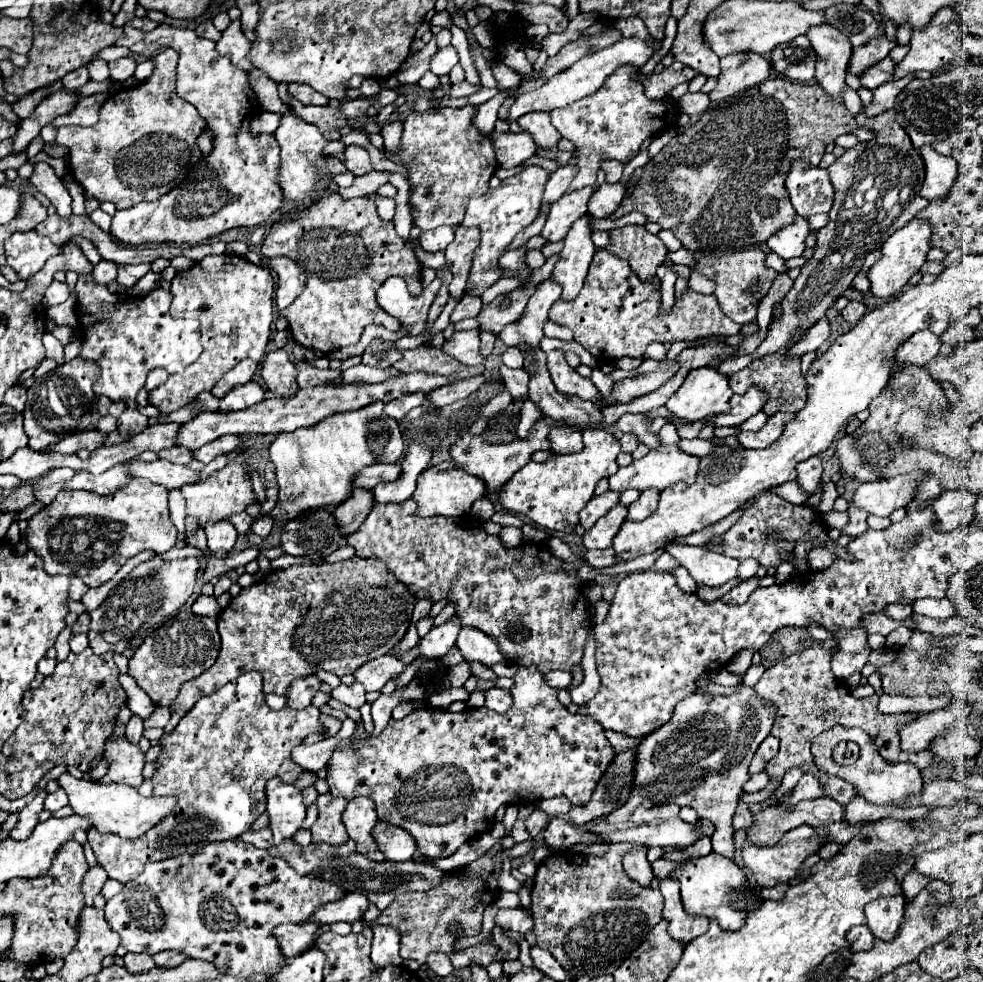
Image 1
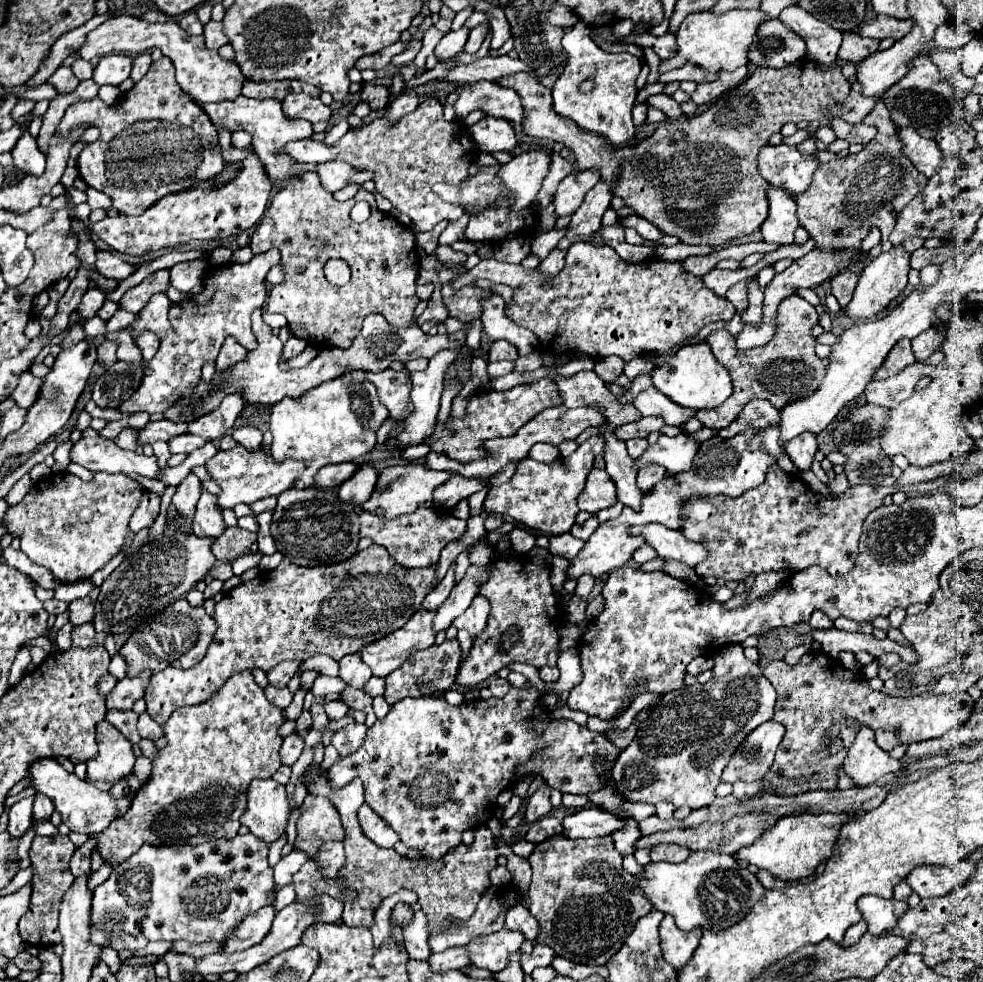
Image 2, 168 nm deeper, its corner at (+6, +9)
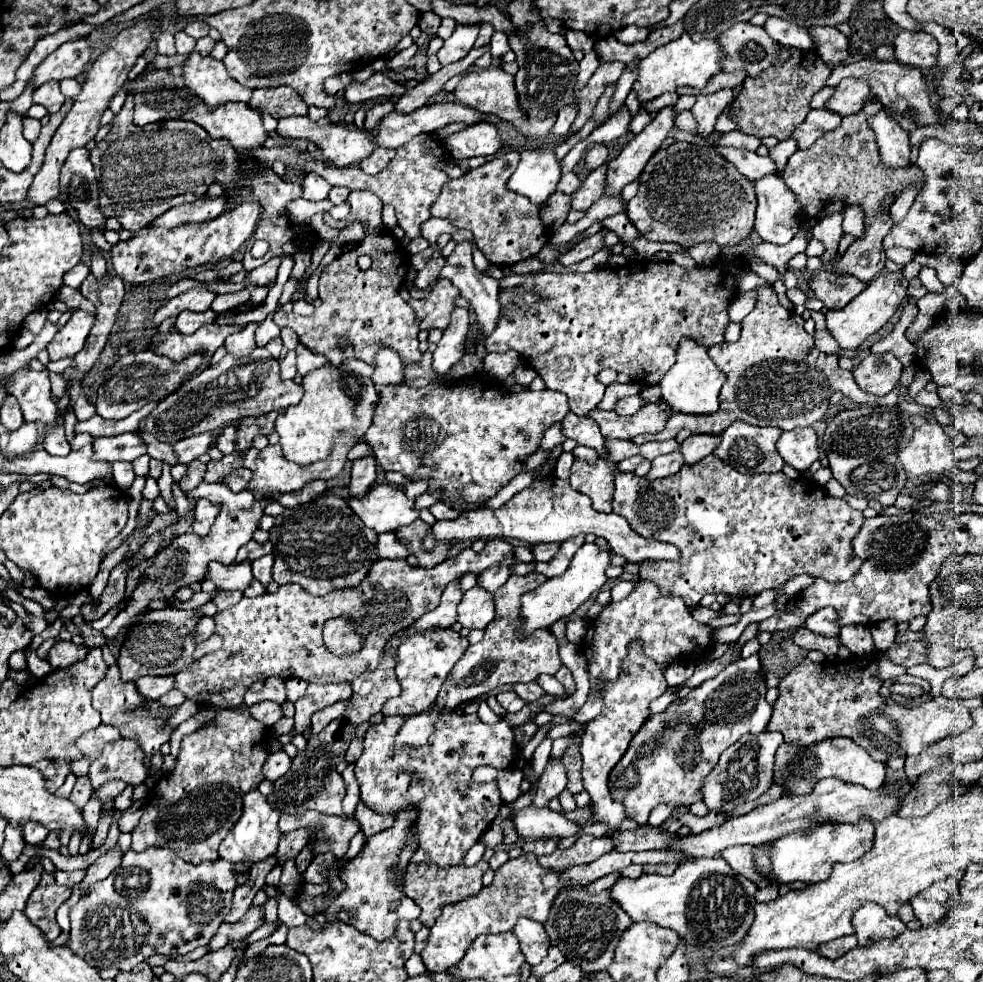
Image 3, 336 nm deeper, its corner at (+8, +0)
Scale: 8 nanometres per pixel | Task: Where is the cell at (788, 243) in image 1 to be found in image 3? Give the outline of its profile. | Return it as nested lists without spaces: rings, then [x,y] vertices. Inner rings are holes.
[[[766,175],[754,181],[758,199],[754,231],[762,241],[784,245],[788,243],[802,223],[802,211],[796,195],[788,191],[780,175]]]

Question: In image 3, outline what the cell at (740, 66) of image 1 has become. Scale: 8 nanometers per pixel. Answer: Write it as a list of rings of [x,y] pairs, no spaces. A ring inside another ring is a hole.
[[[716,91],[712,95],[698,95],[696,105],[692,107],[692,115],[698,123],[696,127],[696,135],[706,139],[714,133],[714,123],[718,119],[718,115],[728,107],[728,103],[734,99],[732,91],[728,91],[728,95],[722,95],[724,91]]]

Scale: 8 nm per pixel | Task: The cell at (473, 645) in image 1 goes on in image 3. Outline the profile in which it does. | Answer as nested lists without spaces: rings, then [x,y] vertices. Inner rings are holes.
[[[474,587],[464,593],[458,605],[458,621],[466,629],[484,629],[494,619],[494,597],[482,587]]]

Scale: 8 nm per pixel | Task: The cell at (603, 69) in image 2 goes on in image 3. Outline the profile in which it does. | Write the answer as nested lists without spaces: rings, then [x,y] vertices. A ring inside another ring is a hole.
[[[614,85],[606,87],[604,95],[600,97],[600,101],[598,101],[596,109],[594,109],[594,115],[592,115],[594,119],[604,119],[604,117],[608,115],[608,103],[610,103],[610,97],[612,97],[612,93],[614,93]]]

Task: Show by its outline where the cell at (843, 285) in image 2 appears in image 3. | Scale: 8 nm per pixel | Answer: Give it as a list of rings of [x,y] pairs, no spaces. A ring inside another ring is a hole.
[[[802,269],[802,277],[808,281],[810,291],[824,301],[828,309],[842,309],[846,307],[858,293],[866,289],[866,283],[848,275],[848,273],[830,273],[830,271],[818,271],[812,273],[808,269]]]

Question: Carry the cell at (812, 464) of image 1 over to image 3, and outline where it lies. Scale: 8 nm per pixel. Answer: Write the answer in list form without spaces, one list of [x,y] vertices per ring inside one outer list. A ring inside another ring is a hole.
[[[812,427],[784,431],[776,443],[780,457],[796,471],[806,471],[820,455],[818,437]]]

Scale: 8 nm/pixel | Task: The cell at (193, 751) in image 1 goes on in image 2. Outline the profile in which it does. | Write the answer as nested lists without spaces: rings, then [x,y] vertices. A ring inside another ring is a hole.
[[[250,670],[234,672],[220,690],[208,700],[196,706],[182,706],[162,724],[166,746],[158,748],[152,758],[152,772],[132,800],[132,808],[126,818],[114,820],[114,826],[98,834],[90,834],[96,840],[96,850],[106,862],[120,864],[138,852],[144,844],[172,846],[172,844],[204,844],[214,838],[232,838],[238,834],[240,816],[246,812],[248,786],[254,778],[272,778],[282,766],[280,746],[282,736],[278,730],[286,722],[284,710],[274,706],[254,682]]]

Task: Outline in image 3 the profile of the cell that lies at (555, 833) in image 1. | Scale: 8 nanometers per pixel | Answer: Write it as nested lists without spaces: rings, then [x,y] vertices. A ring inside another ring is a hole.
[[[534,839],[534,841],[524,841],[522,843],[522,851],[524,853],[534,853],[534,855],[550,855],[556,849],[556,841],[554,839]]]

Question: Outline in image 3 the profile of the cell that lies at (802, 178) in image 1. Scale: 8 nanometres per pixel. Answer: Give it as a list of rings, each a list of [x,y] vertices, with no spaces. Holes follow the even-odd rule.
[[[716,147],[716,153],[732,163],[746,179],[756,181],[760,177],[764,177],[766,173],[776,173],[776,165],[770,157],[760,157],[754,151],[746,151],[746,149],[736,149],[736,147]]]

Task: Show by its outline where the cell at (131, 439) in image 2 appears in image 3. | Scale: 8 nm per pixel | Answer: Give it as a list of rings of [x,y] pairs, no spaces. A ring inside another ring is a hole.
[[[116,461],[113,463],[113,480],[120,489],[124,491],[129,489],[135,477],[131,462]]]

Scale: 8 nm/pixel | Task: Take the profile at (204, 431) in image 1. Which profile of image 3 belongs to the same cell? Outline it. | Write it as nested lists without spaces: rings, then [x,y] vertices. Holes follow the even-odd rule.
[[[122,433],[114,437],[96,437],[94,443],[94,461],[134,461],[144,455],[144,443],[138,441],[136,433]]]

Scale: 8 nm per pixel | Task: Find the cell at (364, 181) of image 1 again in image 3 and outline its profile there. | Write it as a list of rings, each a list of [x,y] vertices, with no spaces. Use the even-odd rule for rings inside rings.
[[[308,173],[302,181],[302,197],[308,201],[326,199],[330,189],[332,189],[332,185],[324,177],[320,177],[318,173]]]

